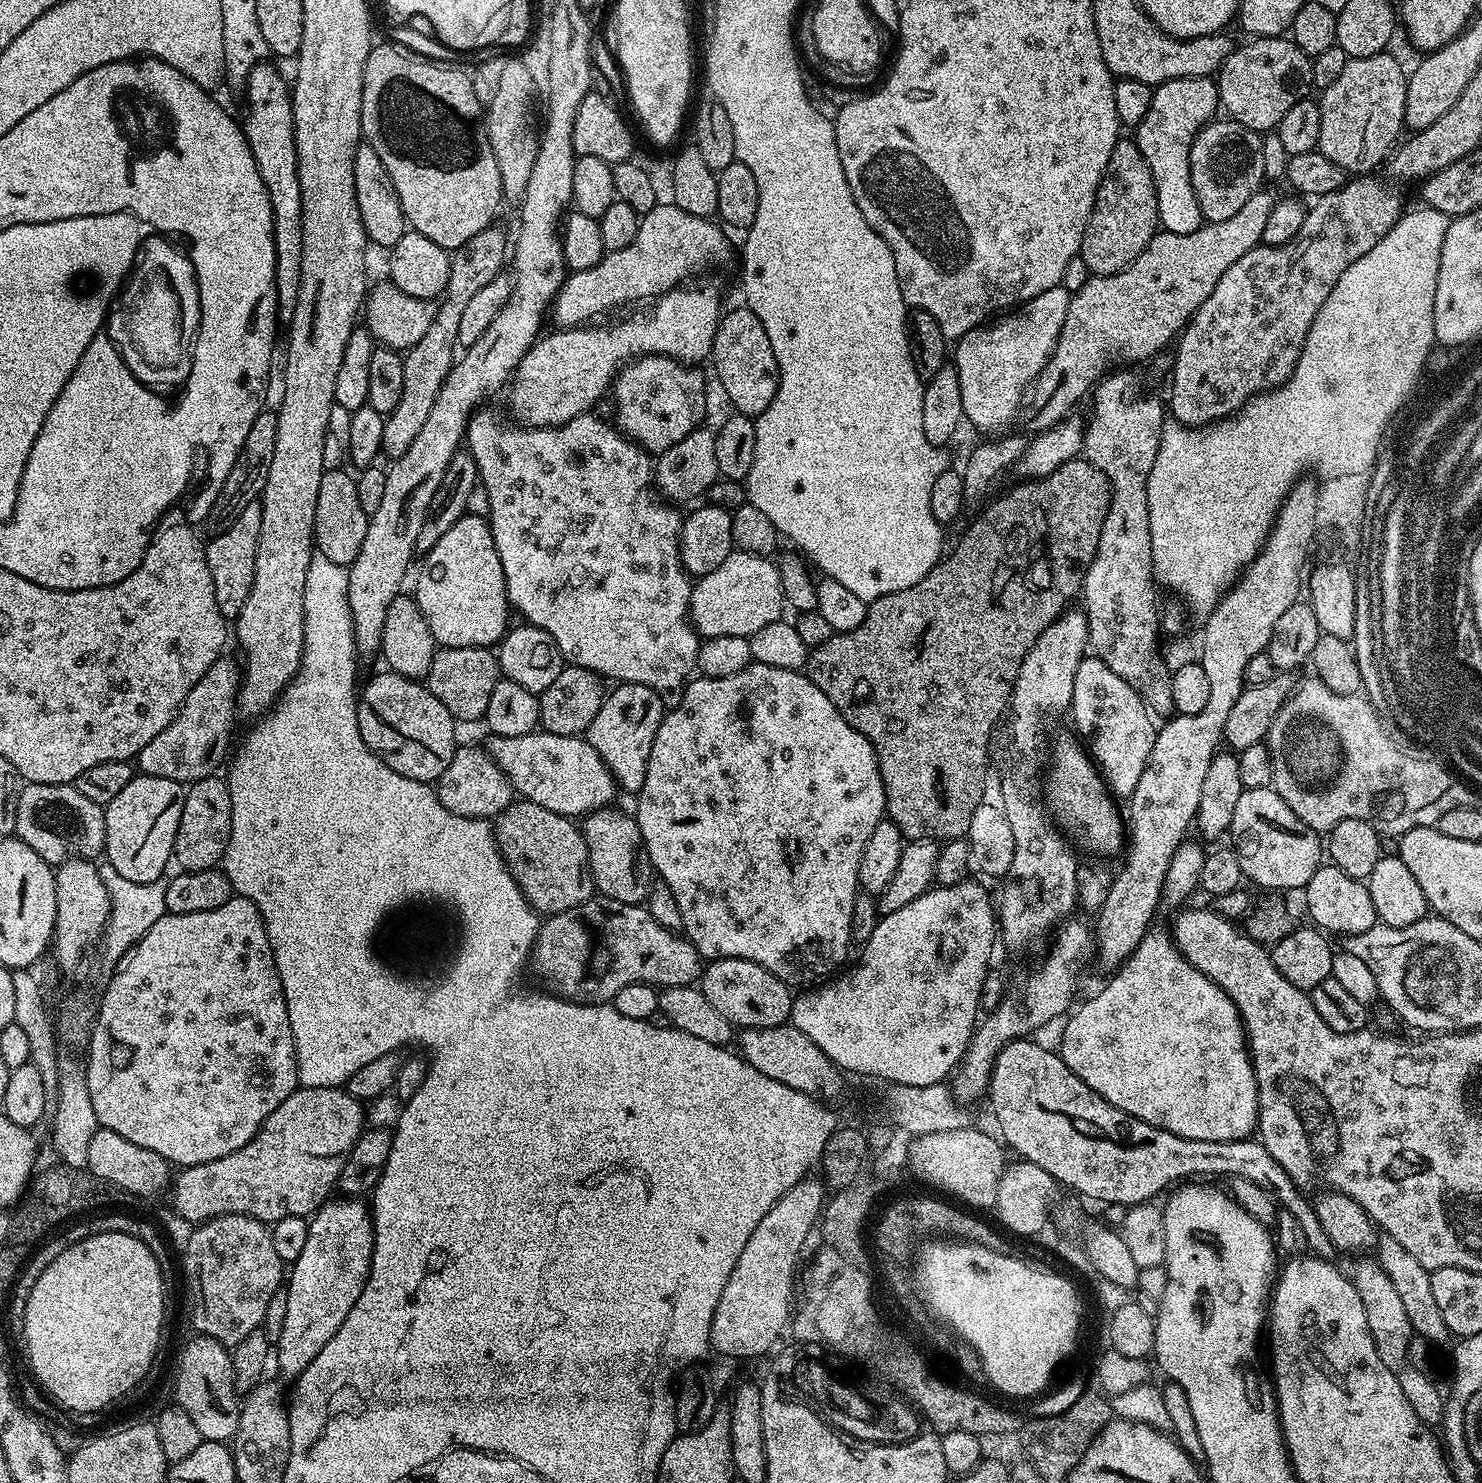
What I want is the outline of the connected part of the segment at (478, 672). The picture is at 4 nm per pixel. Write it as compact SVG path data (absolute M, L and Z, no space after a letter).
M458 646L457 648L437 647L434 662L430 662L430 670L426 677L428 689L450 710L457 722L464 720L483 721L486 706L490 703L490 694L494 686L502 679L500 662L492 648L478 646Z

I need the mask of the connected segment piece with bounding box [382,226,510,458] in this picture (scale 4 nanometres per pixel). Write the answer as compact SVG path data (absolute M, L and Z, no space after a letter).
M493 226L474 234L474 238L470 238L470 242L466 242L451 253L450 278L436 309L434 322L430 326L430 330L426 330L426 334L422 334L422 338L418 338L414 347L403 353L402 399L398 401L398 406L394 408L391 416L385 419L382 430L382 452L385 457L388 455L388 458L395 458L406 454L406 450L410 450L414 438L418 438L418 434L421 433L422 426L442 390L444 380L452 371L453 363L457 359L456 348L458 349L460 344L458 326L462 323L462 313L466 310L468 303L474 299L474 294L478 294L478 290L482 290L482 286L494 282L494 278L505 271L509 256L509 237L508 240L504 237L504 232L499 226Z

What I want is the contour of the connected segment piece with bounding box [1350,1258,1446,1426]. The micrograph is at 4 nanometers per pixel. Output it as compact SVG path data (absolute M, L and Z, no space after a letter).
M1360 1258L1350 1271L1352 1285L1358 1290L1358 1298L1362 1298L1362 1306L1368 1315L1368 1325L1378 1350L1378 1358L1394 1378L1398 1378L1398 1386L1402 1386L1402 1394L1406 1394L1406 1402L1410 1402L1414 1414L1423 1424L1440 1426L1443 1422L1445 1393L1440 1393L1437 1381L1431 1376L1422 1374L1422 1370L1410 1362L1410 1342L1414 1335L1410 1322L1406 1318L1406 1310L1400 1296L1394 1290L1390 1278L1386 1278L1386 1270L1382 1270L1379 1260L1375 1258Z

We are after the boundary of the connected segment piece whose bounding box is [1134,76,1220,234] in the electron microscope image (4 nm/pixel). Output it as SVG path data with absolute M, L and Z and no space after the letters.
M1178 78L1153 87L1150 110L1146 110L1146 118L1134 129L1138 150L1150 166L1150 174L1154 174L1160 228L1170 234L1194 234L1205 223L1191 184L1191 146L1219 108L1220 89L1215 79Z

